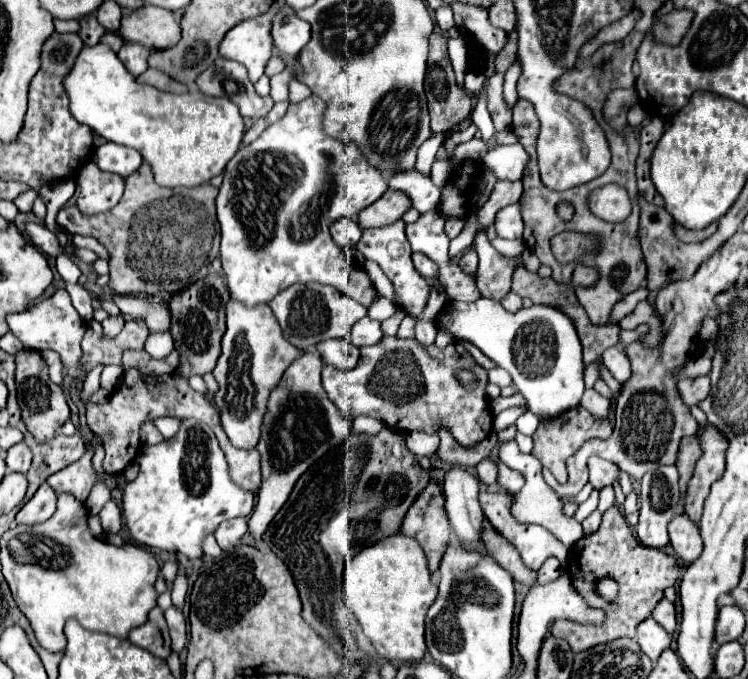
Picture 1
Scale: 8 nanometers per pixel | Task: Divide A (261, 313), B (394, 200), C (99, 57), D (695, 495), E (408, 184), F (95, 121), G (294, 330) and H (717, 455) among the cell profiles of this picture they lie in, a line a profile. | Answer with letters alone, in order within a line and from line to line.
A
B
C F
D H
E
G

